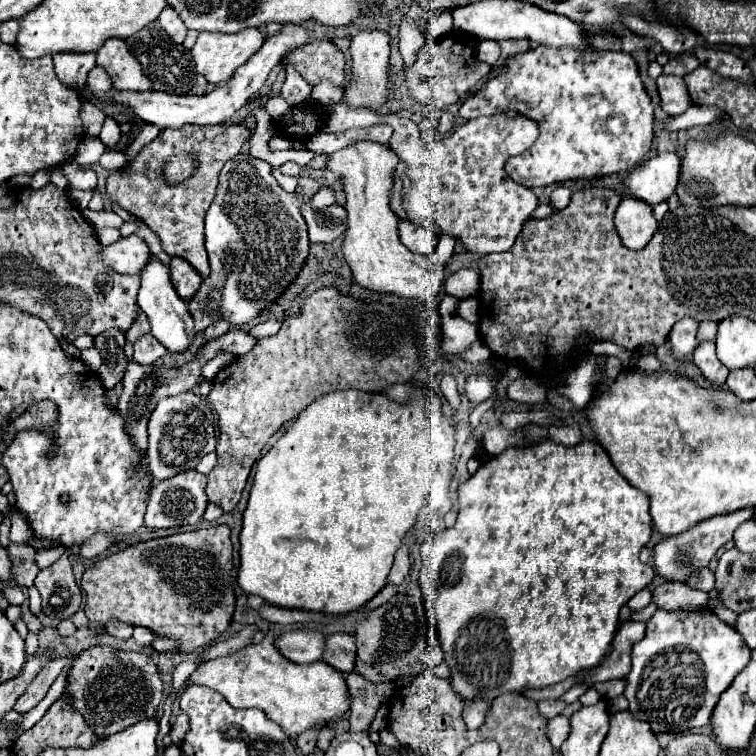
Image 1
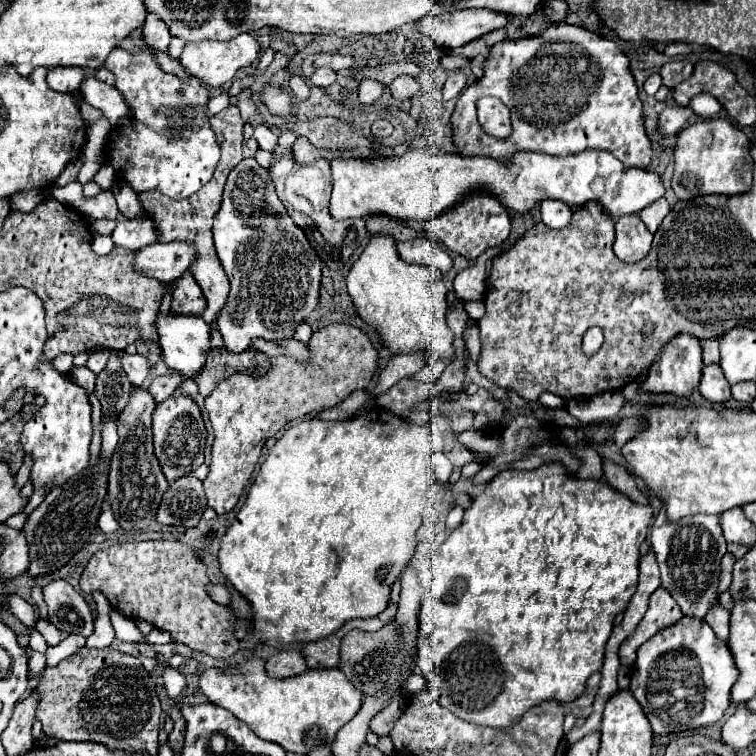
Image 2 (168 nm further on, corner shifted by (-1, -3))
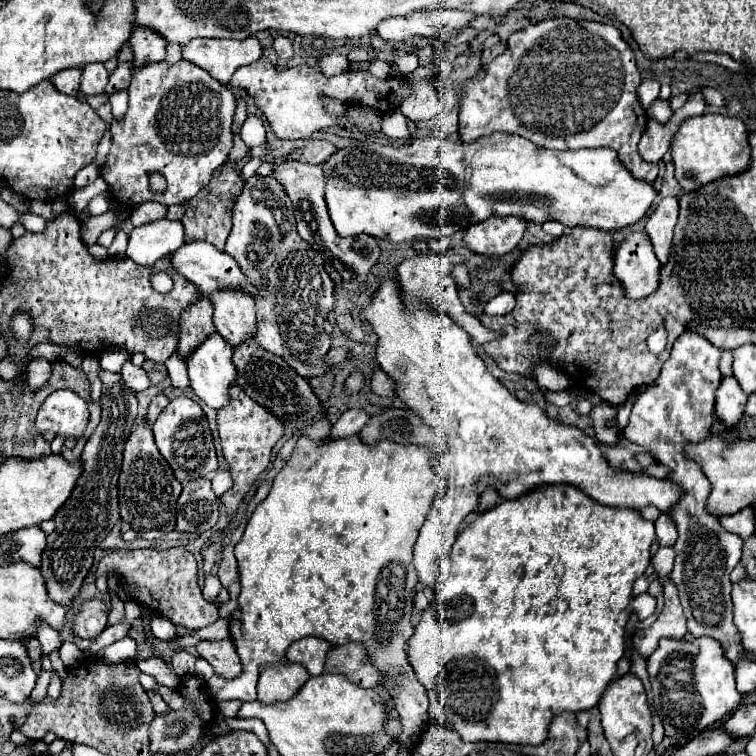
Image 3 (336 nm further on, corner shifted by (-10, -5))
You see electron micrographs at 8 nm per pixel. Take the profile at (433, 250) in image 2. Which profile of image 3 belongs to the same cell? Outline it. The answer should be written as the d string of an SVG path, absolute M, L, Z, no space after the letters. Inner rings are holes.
M426 251L426 253L414 255L410 259L404 259L398 265L398 279L400 279L402 291L408 295L410 301L416 301L416 299L430 301L436 311L442 311L442 313L450 315L472 337L472 341L476 345L482 345L482 343L486 343L486 341L490 341L490 339L496 337L492 331L488 331L486 327L482 327L482 323L476 317L472 317L470 313L464 311L464 307L462 307L462 303L458 299L456 279L452 277L452 263L444 255L438 255L434 251Z

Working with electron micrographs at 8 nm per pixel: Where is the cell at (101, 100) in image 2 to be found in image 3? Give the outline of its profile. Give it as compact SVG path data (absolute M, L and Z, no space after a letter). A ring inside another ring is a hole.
M92 63L92 65L82 67L80 91L84 95L102 95L102 93L106 93L106 83L108 83L108 71L104 69L102 63Z

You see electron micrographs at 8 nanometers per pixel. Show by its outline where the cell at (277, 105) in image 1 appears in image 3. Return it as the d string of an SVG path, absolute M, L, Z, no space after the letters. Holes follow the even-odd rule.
M282 159L282 163L276 165L272 175L284 187L284 191L288 193L288 197L292 201L294 215L296 215L296 227L298 227L300 237L306 239L310 243L310 247L322 255L324 267L326 267L328 275L332 277L332 281L336 283L336 287L338 289L358 289L366 281L370 267L380 257L378 239L374 239L370 235L340 237L334 231L334 225L330 223L330 217L328 217L326 201L324 201L324 193L326 193L324 163L310 165L310 163L302 163L302 161Z

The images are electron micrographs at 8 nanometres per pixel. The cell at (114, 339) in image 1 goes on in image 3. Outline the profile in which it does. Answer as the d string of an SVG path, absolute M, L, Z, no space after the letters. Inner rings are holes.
M100 371L102 379L102 421L94 435L88 439L82 451L82 475L70 495L70 499L54 515L56 529L48 535L46 551L42 553L42 577L48 589L48 595L68 605L82 587L86 573L92 567L94 551L100 547L102 539L112 531L114 525L122 521L118 515L118 475L122 463L124 441L136 423L136 393L122 383L122 375Z

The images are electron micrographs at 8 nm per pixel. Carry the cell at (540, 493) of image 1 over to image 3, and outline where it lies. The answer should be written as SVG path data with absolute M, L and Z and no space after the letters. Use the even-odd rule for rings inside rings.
M558 483L558 487L542 487L542 491L528 491L526 495L518 497L518 499L504 499L502 503L494 505L492 509L488 509L486 513L478 515L474 523L470 523L464 531L458 533L456 537L456 543L454 543L454 549L452 549L452 567L450 567L450 575L446 581L440 581L436 585L436 593L434 593L434 601L430 603L430 607L422 613L420 617L420 623L416 625L416 631L414 635L408 639L408 653L410 653L410 665L414 667L414 673L418 677L418 681L424 685L426 693L428 693L428 699L430 699L430 719L436 719L440 721L444 727L452 727L456 729L464 741L500 741L500 743L516 743L516 745L540 745L546 735L548 735L548 723L550 719L556 715L556 713L562 713L562 711L572 711L572 713L578 713L578 711L588 711L592 709L594 705L598 705L602 693L604 693L604 687L610 685L610 681L614 679L616 675L616 663L622 659L624 655L624 627L628 623L628 617L630 617L630 611L624 611L632 599L632 583L644 575L648 563L650 563L650 545L654 541L654 523L652 521L646 521L638 511L634 509L618 509L618 507L606 507L606 505L600 505L600 503L594 503L594 499L590 499L584 491L578 491L578 487L566 487L566 483Z

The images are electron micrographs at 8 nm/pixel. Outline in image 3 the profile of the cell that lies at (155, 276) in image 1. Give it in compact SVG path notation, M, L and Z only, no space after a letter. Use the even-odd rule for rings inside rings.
M212 333L186 359L190 387L212 409L228 403L228 387L236 379L232 347L222 335Z

